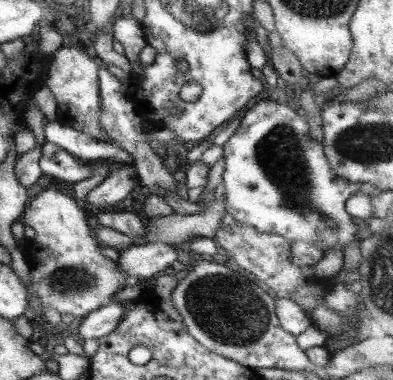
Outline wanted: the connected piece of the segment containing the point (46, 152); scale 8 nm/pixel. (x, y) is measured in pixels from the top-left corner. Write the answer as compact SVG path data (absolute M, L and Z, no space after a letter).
M45 142L40 151L38 165L41 173L51 176L54 181L75 184L87 179L93 172L92 168L84 165L84 162L81 162L76 156L54 144Z

